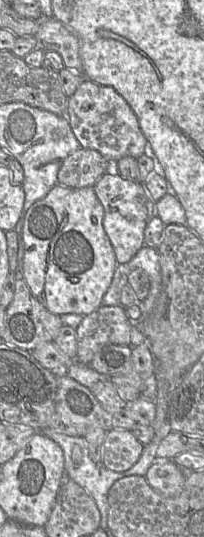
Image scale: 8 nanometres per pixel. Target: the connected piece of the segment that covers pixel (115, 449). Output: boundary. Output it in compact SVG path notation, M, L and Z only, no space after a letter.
M114 429L106 432L101 464L110 471L127 471L140 459L143 450L131 431Z

